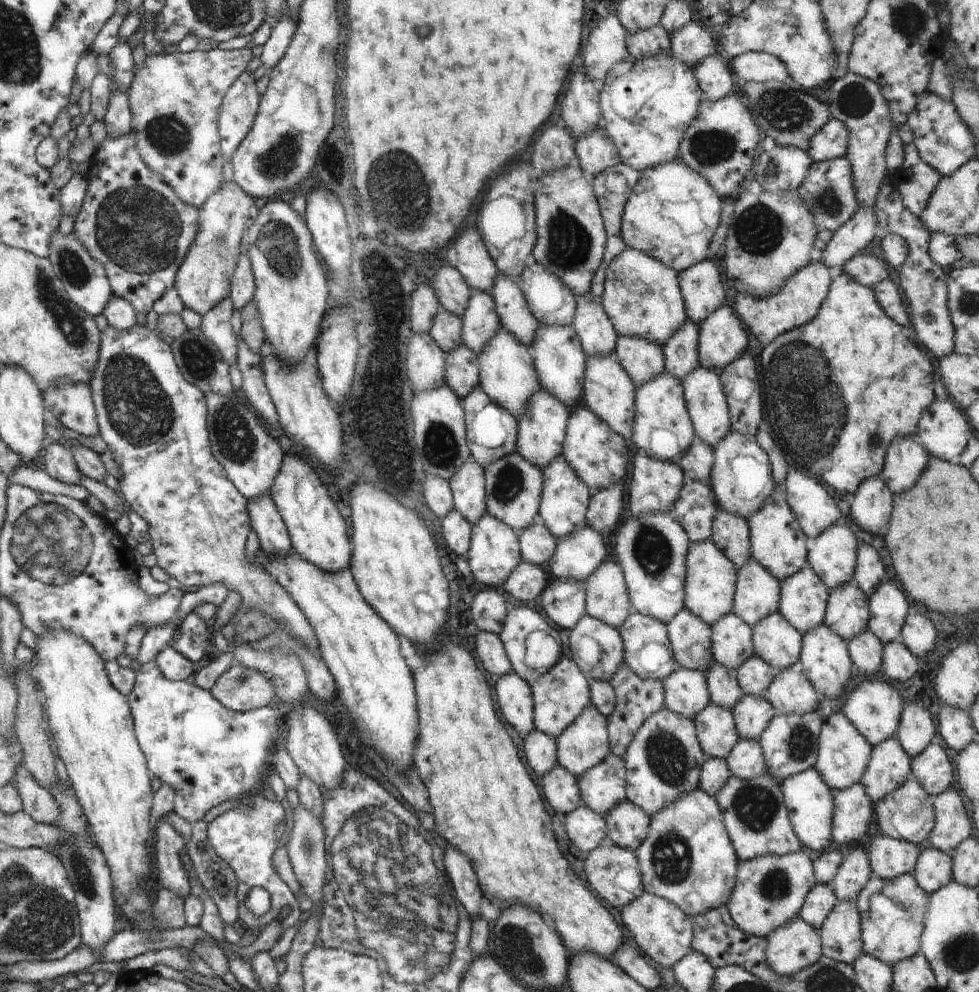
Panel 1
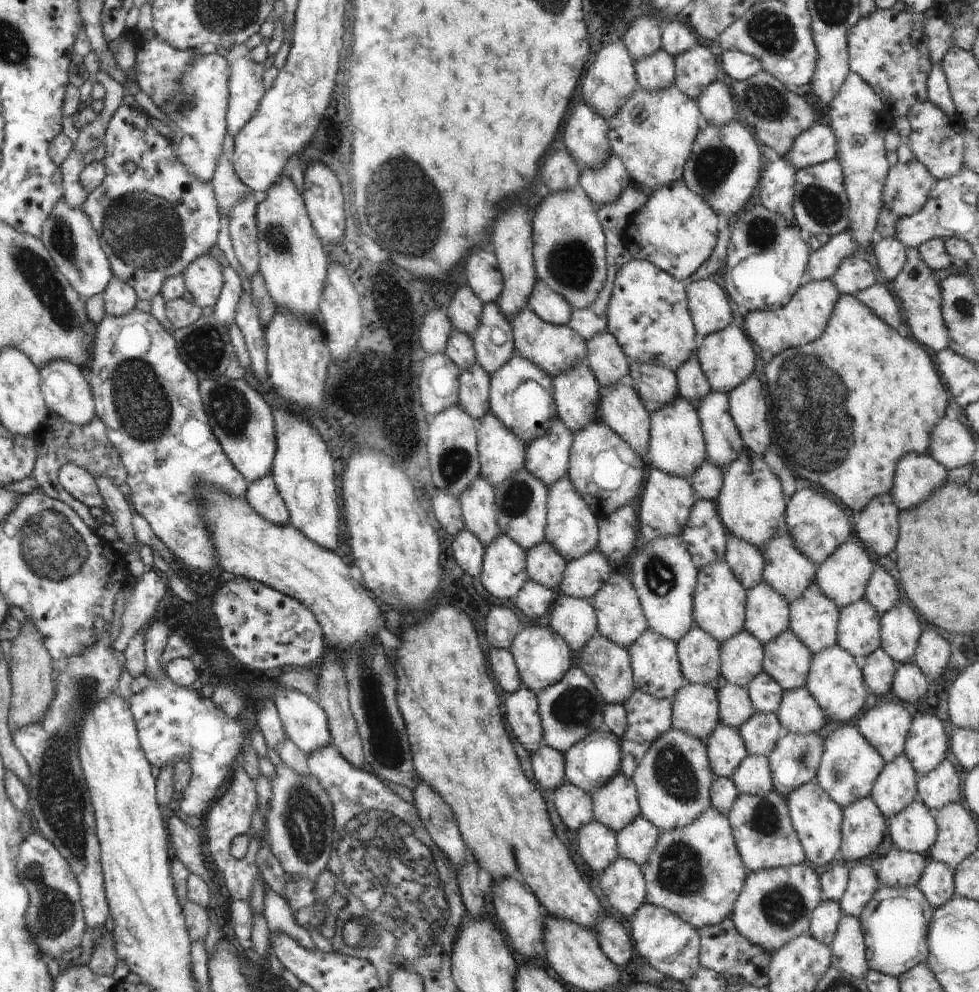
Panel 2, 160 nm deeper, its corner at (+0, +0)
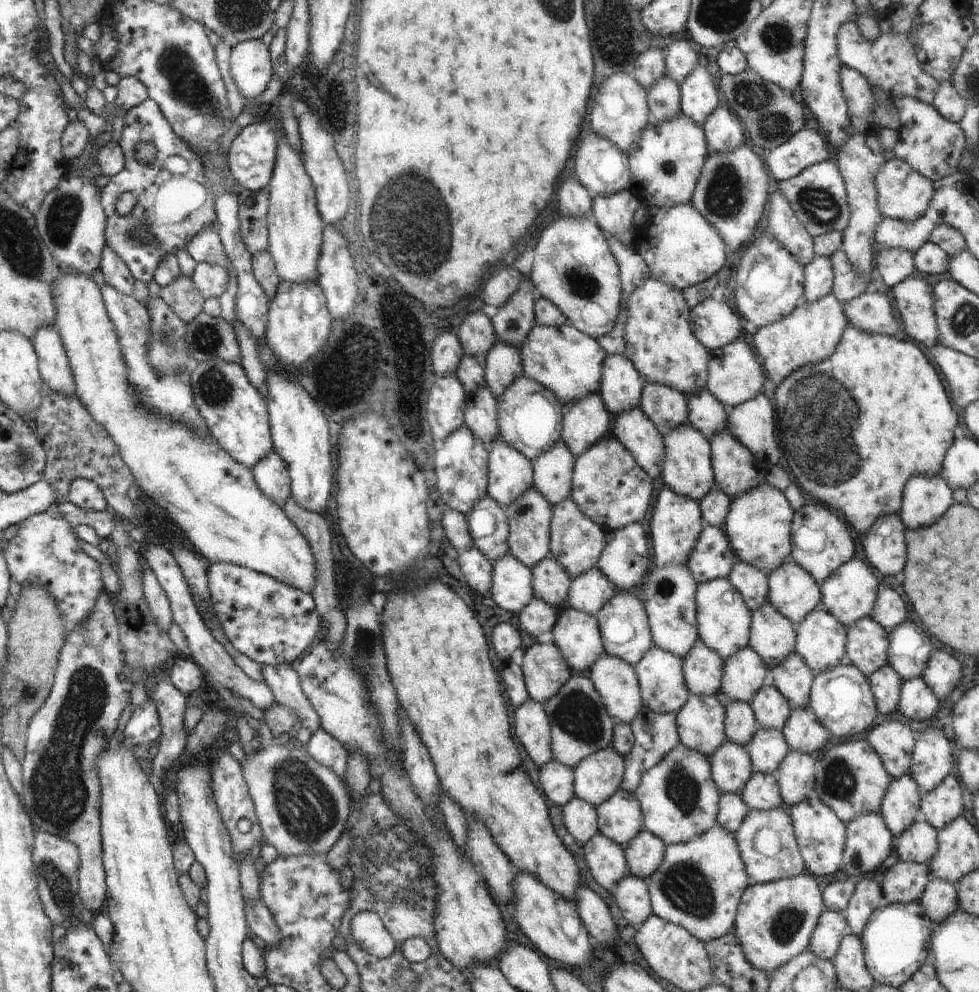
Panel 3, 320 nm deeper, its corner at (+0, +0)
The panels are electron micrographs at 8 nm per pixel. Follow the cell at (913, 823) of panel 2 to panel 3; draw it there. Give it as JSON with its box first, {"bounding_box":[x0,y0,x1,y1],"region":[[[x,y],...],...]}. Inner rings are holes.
{"bounding_box":[893,821,936,864],"region":[[[925,821],[914,822],[894,839],[893,846],[899,861],[927,864],[936,851],[936,830]]]}

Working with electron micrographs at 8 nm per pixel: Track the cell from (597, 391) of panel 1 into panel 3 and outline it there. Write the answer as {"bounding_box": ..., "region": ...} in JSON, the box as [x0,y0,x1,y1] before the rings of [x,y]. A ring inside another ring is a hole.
{"bounding_box":[610,408,664,480],"region":[[[639,408],[612,416],[610,435],[625,447],[651,480],[659,478],[664,462],[663,439]]]}

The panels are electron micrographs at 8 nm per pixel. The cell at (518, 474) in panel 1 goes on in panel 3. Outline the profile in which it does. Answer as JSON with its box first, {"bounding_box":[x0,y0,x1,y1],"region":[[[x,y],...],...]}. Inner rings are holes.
{"bounding_box":[501,486,550,569],"region":[[[529,486],[523,494],[519,494],[519,498],[513,498],[513,502],[509,502],[507,506],[501,506],[507,522],[508,554],[529,569],[550,553],[548,546],[550,508],[545,498],[533,486]]]}

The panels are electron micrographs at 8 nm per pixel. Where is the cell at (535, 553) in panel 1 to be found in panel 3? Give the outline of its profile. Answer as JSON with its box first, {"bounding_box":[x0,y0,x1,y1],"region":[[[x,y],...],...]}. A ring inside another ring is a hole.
{"bounding_box":[530,555,570,608],"region":[[[550,555],[531,566],[530,572],[534,597],[541,598],[545,604],[555,608],[565,605],[570,579]]]}

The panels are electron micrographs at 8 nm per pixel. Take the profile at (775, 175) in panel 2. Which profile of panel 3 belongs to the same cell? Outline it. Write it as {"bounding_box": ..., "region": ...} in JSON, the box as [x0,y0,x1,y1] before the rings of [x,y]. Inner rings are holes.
{"bounding_box":[767,190,815,267],"region":[[[779,190],[768,197],[767,230],[781,246],[788,250],[793,258],[804,267],[815,256],[812,236],[795,218],[789,203]]]}

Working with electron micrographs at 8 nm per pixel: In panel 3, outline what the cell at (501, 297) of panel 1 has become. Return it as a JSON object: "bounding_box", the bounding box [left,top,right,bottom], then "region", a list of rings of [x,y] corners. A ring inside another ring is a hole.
{"bounding_box":[519,322,606,408],"region":[[[534,322],[534,326],[520,344],[519,350],[522,375],[530,378],[553,394],[561,408],[582,399],[586,395],[598,394],[600,391],[600,366],[606,357],[606,352],[597,344],[595,339],[591,339],[586,334],[575,330],[570,324],[562,324],[558,327],[544,327]]]}

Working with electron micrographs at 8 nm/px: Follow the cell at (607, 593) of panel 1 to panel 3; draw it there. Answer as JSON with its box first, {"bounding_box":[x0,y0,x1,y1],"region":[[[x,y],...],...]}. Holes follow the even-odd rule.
{"bounding_box":[596,591,652,667],"region":[[[615,591],[604,606],[596,613],[596,622],[605,654],[625,660],[631,667],[652,646],[648,620],[641,602],[630,591]]]}

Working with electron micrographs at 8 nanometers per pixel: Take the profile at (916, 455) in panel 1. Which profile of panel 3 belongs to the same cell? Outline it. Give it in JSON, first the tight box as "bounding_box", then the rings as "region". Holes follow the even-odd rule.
{"bounding_box":[897,474,952,530],"region":[[[913,474],[903,487],[897,515],[905,529],[913,530],[933,524],[952,504],[952,490],[945,478],[939,474]]]}

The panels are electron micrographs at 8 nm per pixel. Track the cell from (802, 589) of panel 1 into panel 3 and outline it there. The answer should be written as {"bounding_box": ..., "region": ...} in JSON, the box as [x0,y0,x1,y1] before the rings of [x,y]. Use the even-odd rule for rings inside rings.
{"bounding_box":[793,602,847,675],"region":[[[820,602],[801,618],[794,632],[793,651],[813,670],[813,675],[847,659],[846,630],[827,610],[823,610]]]}

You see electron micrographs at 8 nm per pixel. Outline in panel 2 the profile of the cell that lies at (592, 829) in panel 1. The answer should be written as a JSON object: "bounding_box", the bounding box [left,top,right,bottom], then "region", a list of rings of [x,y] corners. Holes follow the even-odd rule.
{"bounding_box":[576,818,617,874],"region":[[[593,818],[579,827],[576,834],[581,858],[597,874],[617,858],[616,834]]]}

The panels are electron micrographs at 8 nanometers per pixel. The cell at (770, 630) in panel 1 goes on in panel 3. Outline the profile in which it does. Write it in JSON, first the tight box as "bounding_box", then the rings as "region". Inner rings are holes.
{"bounding_box":[769,651,813,708],"region":[[[794,651],[785,654],[781,662],[769,668],[773,687],[785,698],[790,708],[807,706],[807,696],[813,679],[813,670]]]}

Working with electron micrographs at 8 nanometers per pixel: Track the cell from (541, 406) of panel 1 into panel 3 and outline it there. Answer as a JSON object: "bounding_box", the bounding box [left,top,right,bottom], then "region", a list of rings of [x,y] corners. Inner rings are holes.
{"bounding_box":[530,442,574,506],"region":[[[563,442],[555,443],[530,463],[532,486],[550,506],[569,496],[574,456]]]}

